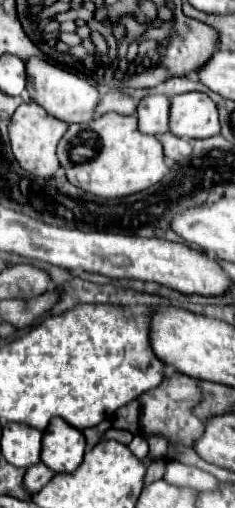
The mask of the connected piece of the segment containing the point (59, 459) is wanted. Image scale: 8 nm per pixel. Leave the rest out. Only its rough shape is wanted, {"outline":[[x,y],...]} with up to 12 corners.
{"outline":[[62,419],[42,437],[42,463],[72,473],[86,451],[84,435]]}

